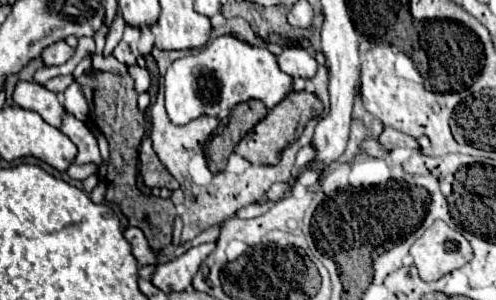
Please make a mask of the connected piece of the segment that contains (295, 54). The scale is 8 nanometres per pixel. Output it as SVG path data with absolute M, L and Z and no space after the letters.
M300 46L284 48L282 54L278 56L278 64L288 76L300 76L300 78L312 78L318 68L316 60Z

